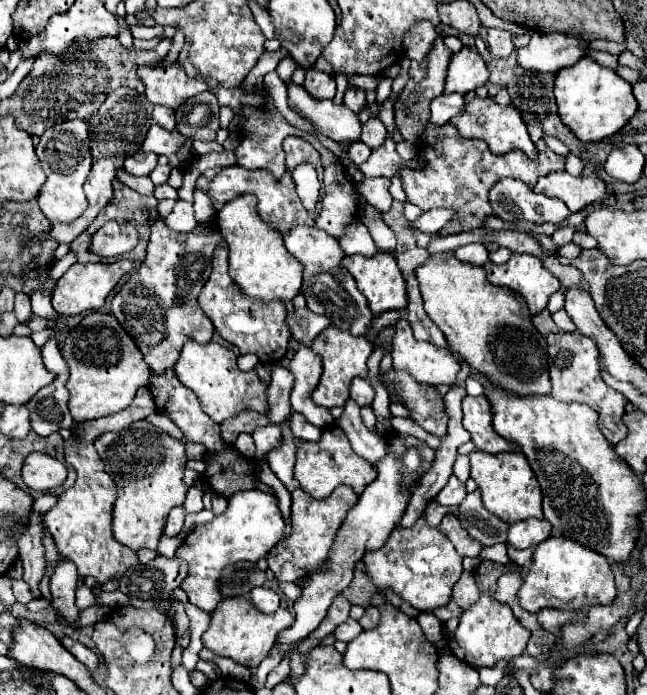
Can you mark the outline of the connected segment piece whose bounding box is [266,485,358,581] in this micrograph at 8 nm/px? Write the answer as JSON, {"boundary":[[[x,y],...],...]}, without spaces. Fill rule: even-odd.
{"boundary":[[[346,485],[336,487],[336,491],[322,501],[312,499],[300,487],[292,491],[292,533],[290,533],[290,537],[286,537],[278,545],[274,545],[266,557],[268,567],[272,569],[272,573],[276,575],[278,581],[298,581],[300,577],[310,575],[314,569],[318,569],[326,561],[328,551],[334,543],[336,531],[340,529],[342,521],[346,519],[348,509],[350,509],[350,505],[354,505],[354,501],[358,501],[358,495]]]}

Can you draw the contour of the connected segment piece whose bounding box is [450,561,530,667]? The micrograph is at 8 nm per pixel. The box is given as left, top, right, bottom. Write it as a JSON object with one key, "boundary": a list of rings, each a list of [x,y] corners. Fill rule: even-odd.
{"boundary":[[[482,561],[478,565],[474,575],[476,575],[476,583],[478,583],[478,589],[480,589],[480,599],[460,615],[460,625],[450,635],[450,651],[460,661],[466,661],[472,667],[494,667],[502,659],[518,657],[518,655],[524,653],[526,643],[530,639],[530,631],[520,625],[520,621],[514,617],[512,609],[508,605],[492,599],[492,595],[496,591],[496,581],[508,571],[522,573],[524,569],[516,567],[516,565],[514,567],[500,565],[500,563],[494,563],[494,561]]]}

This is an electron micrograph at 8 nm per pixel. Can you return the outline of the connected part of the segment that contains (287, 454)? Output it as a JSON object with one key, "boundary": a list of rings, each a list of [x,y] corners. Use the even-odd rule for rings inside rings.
{"boundary":[[[288,421],[282,423],[282,433],[286,437],[284,445],[278,449],[271,450],[266,455],[266,461],[270,465],[270,469],[276,473],[276,477],[292,491],[294,489],[294,461],[296,461],[296,445],[294,445],[294,437],[288,429]]]}

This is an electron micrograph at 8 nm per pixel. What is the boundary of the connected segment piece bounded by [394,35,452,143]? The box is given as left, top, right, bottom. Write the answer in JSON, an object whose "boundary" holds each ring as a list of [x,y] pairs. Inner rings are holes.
{"boundary":[[[438,35],[430,53],[426,55],[426,59],[422,63],[412,61],[410,67],[410,79],[404,87],[404,91],[398,95],[396,103],[394,103],[394,121],[396,121],[396,129],[402,133],[404,141],[408,143],[416,143],[422,129],[426,127],[428,119],[430,119],[430,103],[432,99],[436,99],[438,95],[442,95],[444,91],[444,81],[446,81],[446,65],[452,57],[452,51],[444,45],[444,39]]]}

